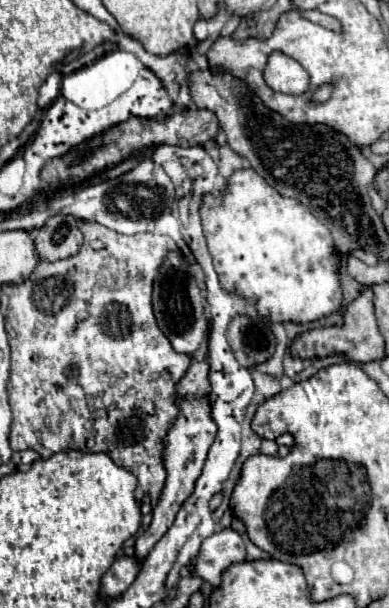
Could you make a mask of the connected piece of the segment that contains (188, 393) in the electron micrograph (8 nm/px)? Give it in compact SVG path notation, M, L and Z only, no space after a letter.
M207 358L203 362L193 360L191 368L183 376L183 380L177 384L177 394L181 398L185 398L185 402L179 406L179 416L177 416L175 424L171 426L169 436L165 438L165 468L167 468L165 492L161 494L161 500L159 500L157 508L153 510L151 526L147 528L147 532L143 532L135 540L135 560L137 562L143 562L147 558L147 554L157 544L157 540L169 530L169 524L173 524L173 520L175 520L181 504L189 496L189 492L193 492L193 484L195 484L197 476L201 474L201 468L207 457L207 448L213 442L213 436L217 432L217 426L213 424L213 420L209 420L209 404L205 404L205 392L209 392L209 380L205 380L205 372L209 372Z

